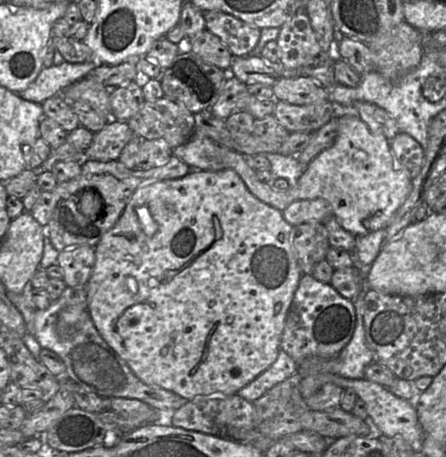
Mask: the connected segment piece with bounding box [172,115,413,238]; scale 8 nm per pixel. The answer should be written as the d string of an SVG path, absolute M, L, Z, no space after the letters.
M353 115L339 117L338 134L333 144L305 165L303 174L294 187L288 187L283 191L274 190L267 183L258 180L255 170L250 167L243 154L219 145L197 129L185 143L173 148L172 155L185 162L191 170L222 170L226 168L235 170L255 197L280 211L296 200L324 199L331 206L333 217L356 238L386 228L408 196L413 179L409 170L391 151L390 141L382 133L372 132L362 120Z

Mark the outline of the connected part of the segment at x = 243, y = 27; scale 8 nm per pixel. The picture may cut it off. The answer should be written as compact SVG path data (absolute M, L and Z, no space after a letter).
M217 10L204 12L206 29L217 35L233 56L250 55L257 45L261 29Z

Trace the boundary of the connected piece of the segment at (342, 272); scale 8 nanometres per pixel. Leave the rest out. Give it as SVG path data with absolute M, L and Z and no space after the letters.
M358 261L352 266L335 269L329 284L351 301L364 296L369 289L366 284L366 268L361 267Z

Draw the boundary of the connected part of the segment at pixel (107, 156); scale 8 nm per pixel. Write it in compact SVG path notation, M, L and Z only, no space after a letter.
M110 119L100 131L94 133L91 144L84 151L86 159L101 162L117 160L133 136L134 132L126 121Z

